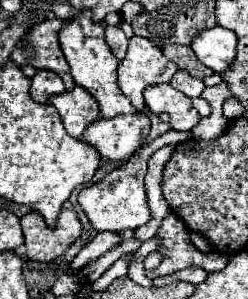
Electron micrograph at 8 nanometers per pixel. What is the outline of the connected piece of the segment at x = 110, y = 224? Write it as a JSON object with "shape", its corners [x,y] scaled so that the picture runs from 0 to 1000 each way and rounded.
{"shape":[[[673,435],[665,448],[649,448],[641,462],[625,462],[601,488],[585,488],[569,502],[569,515],[544,515],[528,522],[504,548],[488,548],[480,562],[464,562],[456,575],[440,575],[407,609],[359,622],[359,629],[335,629],[319,642],[319,689],[335,696],[335,709],[351,716],[359,742],[375,749],[375,763],[391,776],[415,776],[415,769],[512,769],[512,763],[560,763],[577,749],[601,742],[609,729],[609,709],[601,709],[601,689],[593,689],[593,656],[585,656],[585,575],[593,575],[593,542],[609,528],[609,515],[625,502],[641,502],[649,488],[665,482],[722,482],[722,475],[746,475],[762,468],[770,448],[762,441],[698,441],[698,435]]]}

